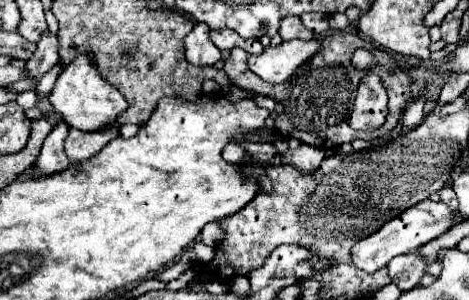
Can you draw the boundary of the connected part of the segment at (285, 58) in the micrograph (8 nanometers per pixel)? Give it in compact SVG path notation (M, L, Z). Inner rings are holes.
M283 41L277 47L267 47L261 55L249 55L247 67L267 83L283 83L309 57L319 51L319 41Z

